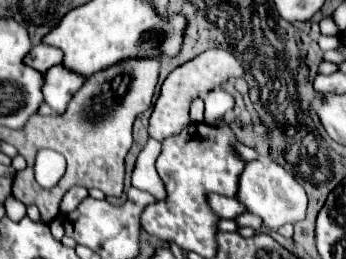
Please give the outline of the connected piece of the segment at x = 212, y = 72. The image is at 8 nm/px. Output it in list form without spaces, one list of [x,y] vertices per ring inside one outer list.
[[[206,50],[200,56],[192,58],[190,62],[174,68],[162,84],[162,90],[160,90],[160,96],[158,96],[156,108],[154,108],[154,118],[150,116],[148,134],[158,142],[162,142],[170,136],[176,136],[178,132],[182,132],[182,128],[192,124],[192,120],[190,120],[192,100],[196,100],[202,94],[210,92],[212,88],[228,82],[230,78],[240,78],[240,76],[244,76],[244,68],[238,62],[238,58],[228,50]]]

